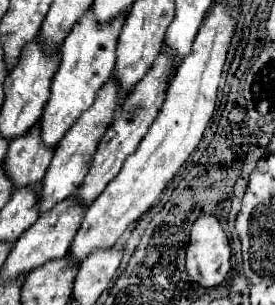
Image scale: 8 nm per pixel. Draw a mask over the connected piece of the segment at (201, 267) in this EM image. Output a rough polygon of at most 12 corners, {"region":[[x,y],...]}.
{"region":[[213,215],[193,223],[185,265],[205,289],[223,283],[231,247]]}

